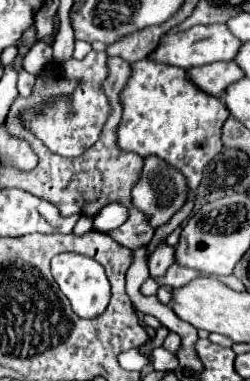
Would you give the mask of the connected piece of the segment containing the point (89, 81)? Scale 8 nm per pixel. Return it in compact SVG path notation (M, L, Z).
M90 52L84 60L74 60L70 58L68 62L62 62L58 66L58 72L64 78L78 80L78 86L72 94L72 102L64 104L64 98L50 104L50 108L44 112L44 116L36 116L36 112L28 112L24 116L26 122L30 122L30 130L56 154L84 154L92 144L96 144L102 126L106 124L110 116L110 104L106 94L102 92L102 82L108 76L106 68L106 52Z

